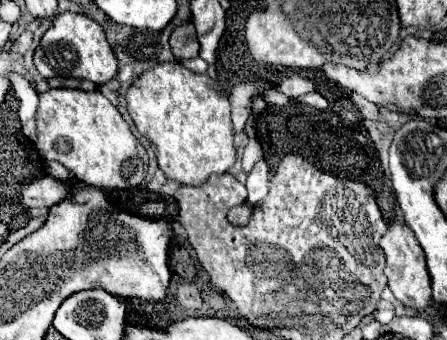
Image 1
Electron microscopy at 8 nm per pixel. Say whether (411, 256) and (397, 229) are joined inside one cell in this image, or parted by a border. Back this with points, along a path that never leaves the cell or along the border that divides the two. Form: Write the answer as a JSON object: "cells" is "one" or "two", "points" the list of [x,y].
{"cells":"one","points":[[406,250]]}

